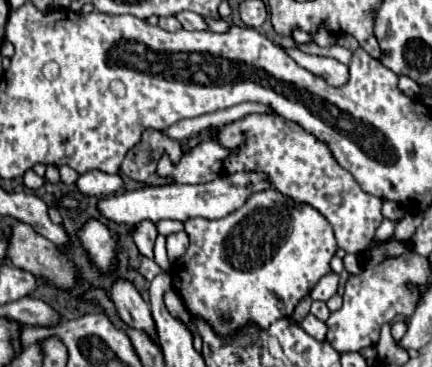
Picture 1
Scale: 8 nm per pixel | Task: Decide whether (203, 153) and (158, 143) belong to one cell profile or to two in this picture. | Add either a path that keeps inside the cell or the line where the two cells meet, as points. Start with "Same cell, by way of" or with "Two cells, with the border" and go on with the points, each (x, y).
Two cells, with the border (173, 183), (172, 177), (163, 177), (158, 174), (158, 162), (162, 156), (168, 155), (171, 163), (176, 165), (180, 162), (183, 151)

